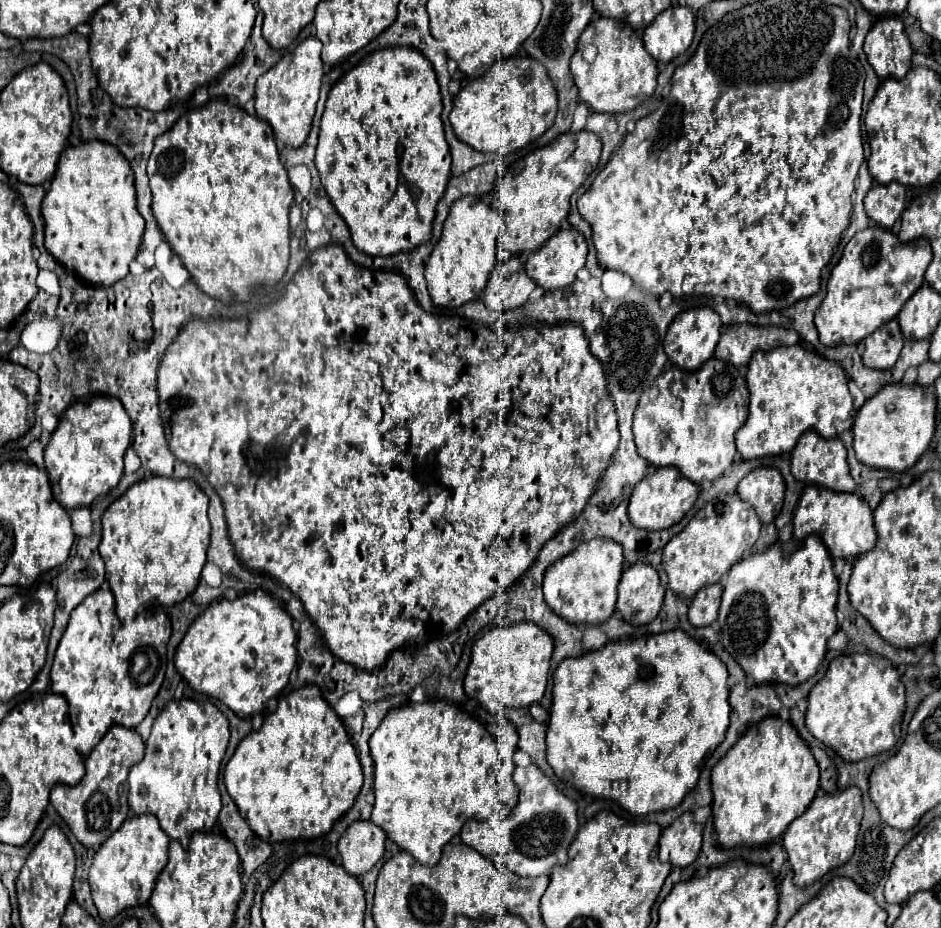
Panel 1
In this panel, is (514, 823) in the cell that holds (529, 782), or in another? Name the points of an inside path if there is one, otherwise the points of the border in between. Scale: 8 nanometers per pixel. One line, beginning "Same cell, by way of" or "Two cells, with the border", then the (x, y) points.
Same cell, by way of (534, 804)

